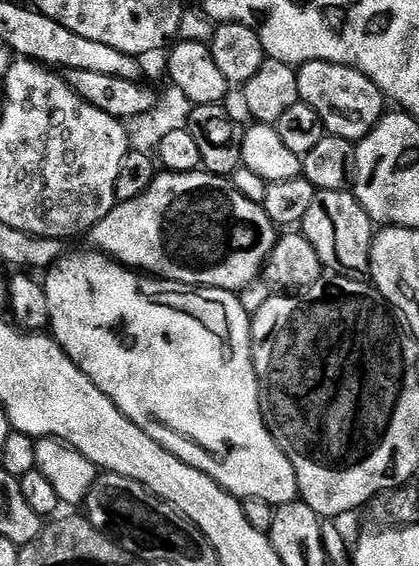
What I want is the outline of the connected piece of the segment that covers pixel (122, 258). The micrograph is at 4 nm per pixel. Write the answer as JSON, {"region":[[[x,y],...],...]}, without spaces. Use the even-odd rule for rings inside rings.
{"region":[[[205,170],[196,172],[168,172],[163,171],[155,175],[154,181],[150,184],[150,189],[142,196],[137,196],[131,200],[124,200],[115,203],[111,212],[106,215],[101,222],[90,229],[88,240],[91,240],[95,249],[101,250],[105,255],[115,259],[119,264],[125,264],[128,268],[141,270],[146,274],[153,274],[155,277],[164,280],[175,280],[178,284],[193,284],[196,288],[223,288],[229,292],[237,293],[238,288],[246,288],[253,280],[259,279],[262,265],[265,264],[268,254],[274,248],[276,239],[276,229],[274,223],[268,218],[268,214],[256,202],[248,202],[240,190],[225,176],[214,176]]]}

